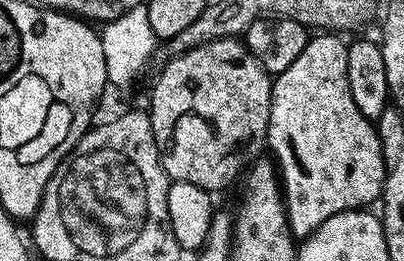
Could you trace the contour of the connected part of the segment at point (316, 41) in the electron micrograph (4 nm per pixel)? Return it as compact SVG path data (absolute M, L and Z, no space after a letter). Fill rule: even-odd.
M319 32L314 36L308 37L305 48L301 51L301 56L285 68L285 72L274 75L271 83L271 111L269 112L269 128L267 129L266 145L271 146L270 157L273 159L278 171L279 181L283 184L283 200L287 204L287 219L289 228L296 239L302 240L307 238L329 216L337 216L337 212L346 210L358 210L360 208L370 207L370 202L378 203L383 193L383 181L385 180L385 160L381 156L381 140L377 136L372 119L361 116L357 112L357 104L353 104L353 95L349 92L349 76L347 75L347 48L348 43L342 42L340 35L335 32Z

